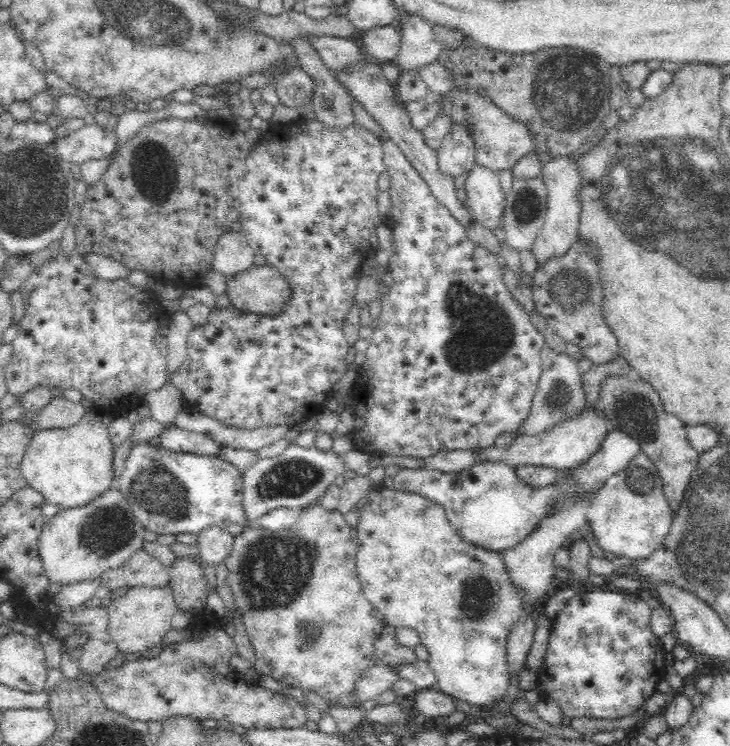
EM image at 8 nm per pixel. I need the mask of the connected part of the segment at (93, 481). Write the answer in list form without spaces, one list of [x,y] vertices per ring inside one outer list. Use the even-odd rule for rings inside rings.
[[[86,410],[82,418],[72,426],[38,430],[33,434],[27,446],[20,471],[26,485],[44,497],[44,501],[59,508],[76,508],[85,506],[88,502],[100,497],[100,494],[111,488],[114,480],[113,452],[114,448],[108,436],[108,425],[114,418],[108,413]]]

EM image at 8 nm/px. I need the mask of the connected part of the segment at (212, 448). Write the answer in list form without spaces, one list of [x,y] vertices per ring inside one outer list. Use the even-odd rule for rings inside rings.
[[[165,425],[158,433],[158,447],[172,452],[188,452],[199,455],[217,455],[219,444],[205,434],[190,432],[174,425]]]

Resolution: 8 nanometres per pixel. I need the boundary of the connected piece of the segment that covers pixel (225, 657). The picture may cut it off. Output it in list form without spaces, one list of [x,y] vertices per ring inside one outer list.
[[[208,610],[192,615],[189,625],[182,630],[187,632],[186,639],[166,645],[159,654],[156,654],[156,656],[152,658],[123,661],[122,665],[117,668],[110,668],[110,670],[108,669],[105,671],[102,670],[100,673],[95,675],[92,686],[98,691],[98,693],[100,693],[100,695],[102,695],[102,700],[108,708],[115,710],[117,713],[120,713],[125,717],[131,718],[132,720],[138,720],[140,722],[150,722],[153,720],[161,721],[163,718],[180,715],[182,717],[189,716],[193,719],[198,719],[199,721],[208,720],[208,718],[213,718],[216,721],[226,720],[230,722],[230,724],[244,726],[244,728],[249,730],[256,730],[256,728],[276,730],[276,728],[298,728],[299,726],[304,725],[304,722],[307,720],[306,711],[302,709],[301,705],[298,704],[298,701],[296,701],[292,695],[287,695],[285,698],[282,698],[282,693],[272,691],[271,689],[264,689],[264,692],[262,692],[262,690],[250,690],[250,688],[248,688],[250,682],[242,674],[238,674],[232,670],[229,662],[230,658],[237,654],[236,642],[234,641],[234,638],[230,637],[220,629],[222,625],[223,619],[216,618],[216,616],[212,615]]]

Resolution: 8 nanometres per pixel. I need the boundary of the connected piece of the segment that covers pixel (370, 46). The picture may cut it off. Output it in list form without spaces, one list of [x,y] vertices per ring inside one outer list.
[[[395,24],[372,28],[360,33],[358,42],[369,61],[394,62],[402,44]]]

